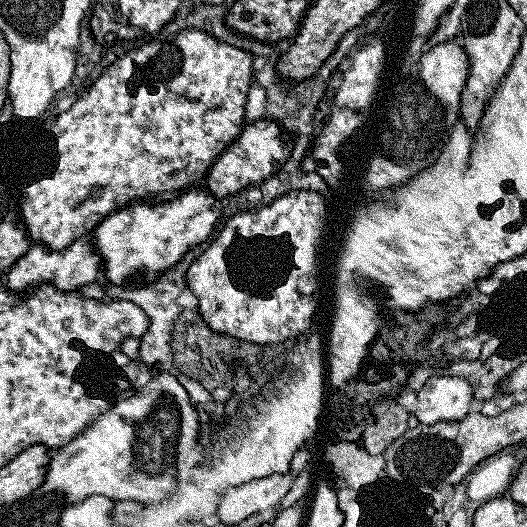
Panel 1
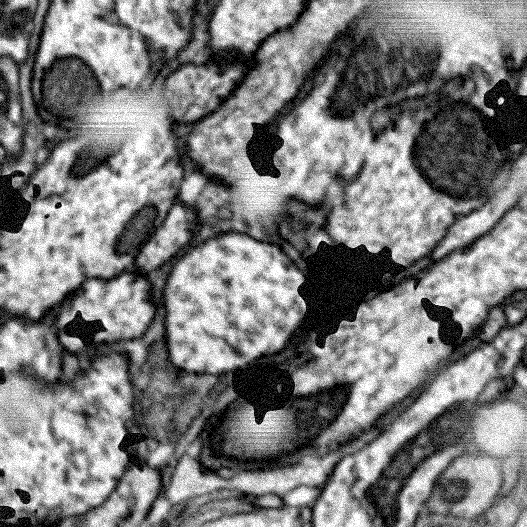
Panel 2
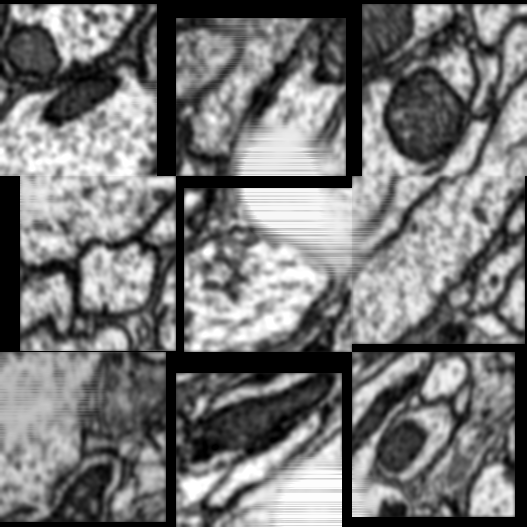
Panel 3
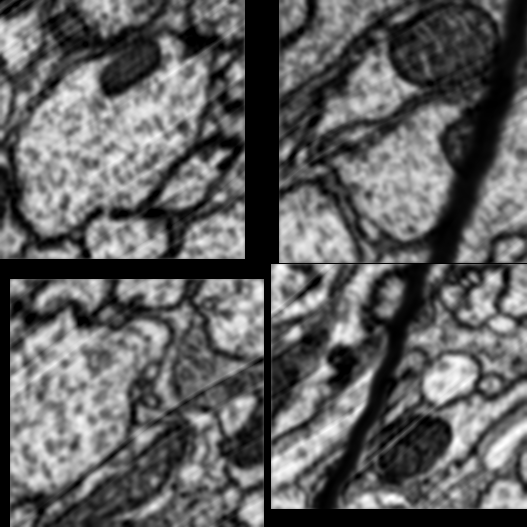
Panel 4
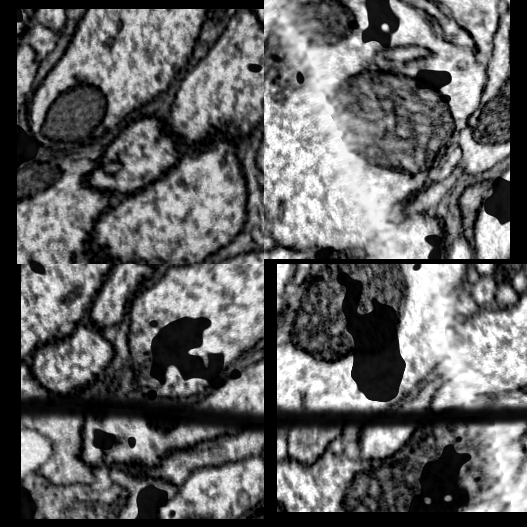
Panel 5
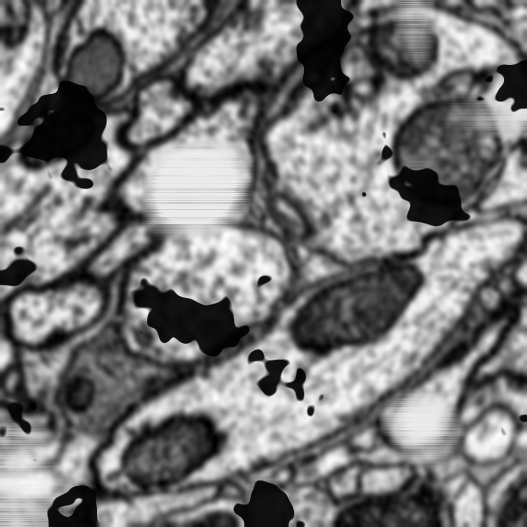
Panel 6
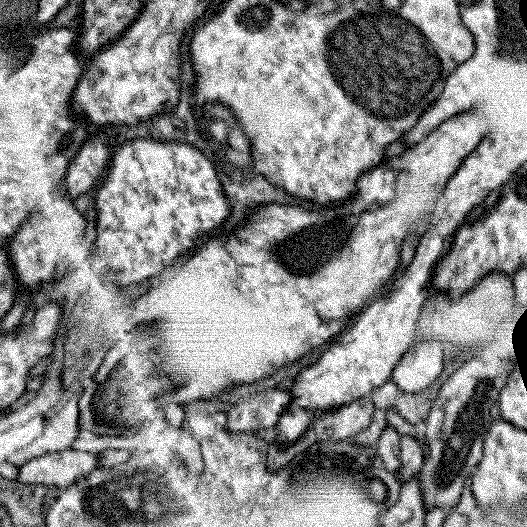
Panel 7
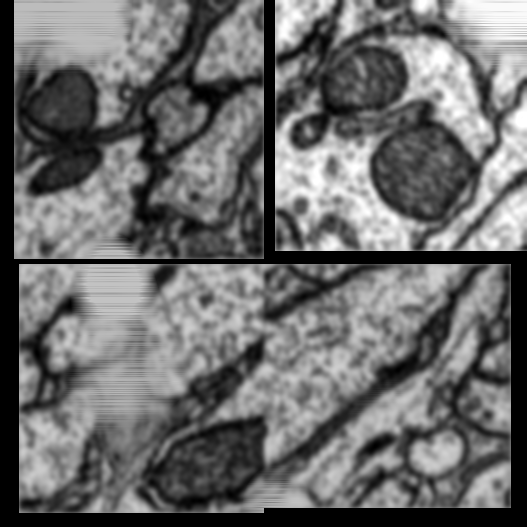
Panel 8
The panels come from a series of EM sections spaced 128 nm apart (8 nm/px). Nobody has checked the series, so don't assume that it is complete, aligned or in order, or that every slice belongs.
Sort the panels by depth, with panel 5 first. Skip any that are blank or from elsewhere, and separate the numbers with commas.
5, 6, 7, 8, 2, 3, 4, 1

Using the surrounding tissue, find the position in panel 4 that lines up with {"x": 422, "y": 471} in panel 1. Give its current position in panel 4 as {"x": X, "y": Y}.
{"x": 415, "y": 461}

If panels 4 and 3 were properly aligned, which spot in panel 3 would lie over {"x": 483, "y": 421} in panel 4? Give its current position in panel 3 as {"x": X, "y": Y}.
{"x": 465, "y": 416}

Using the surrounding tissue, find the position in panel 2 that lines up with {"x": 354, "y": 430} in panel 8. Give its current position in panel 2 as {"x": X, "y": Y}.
{"x": 421, "y": 412}

